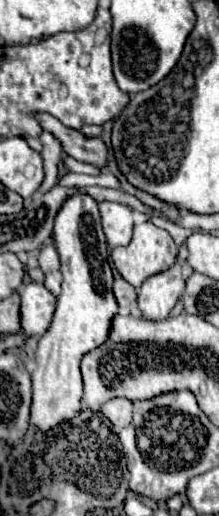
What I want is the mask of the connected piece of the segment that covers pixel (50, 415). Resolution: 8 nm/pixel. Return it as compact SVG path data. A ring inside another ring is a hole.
M87 193L69 195L63 201L59 213L55 215L51 237L61 259L63 291L57 299L57 309L53 313L51 327L39 339L39 347L35 351L37 369L31 375L31 425L35 425L41 433L79 413L79 401L83 395L79 361L85 353L93 351L107 339L111 319L117 313L117 301L111 291L113 275L107 261L109 251L101 229L97 201L91 199L91 195Z

